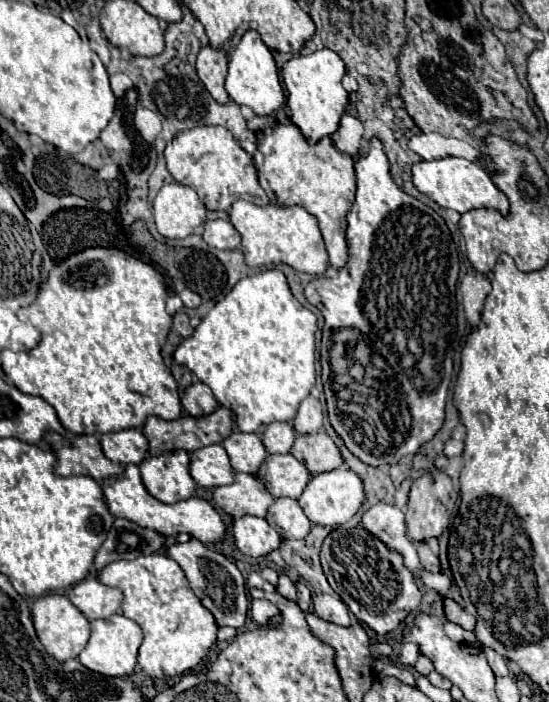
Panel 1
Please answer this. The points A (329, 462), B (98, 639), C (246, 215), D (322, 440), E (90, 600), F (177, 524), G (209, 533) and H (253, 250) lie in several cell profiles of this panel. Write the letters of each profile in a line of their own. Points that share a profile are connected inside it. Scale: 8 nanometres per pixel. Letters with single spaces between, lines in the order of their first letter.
A D
B
C H
E
F G

